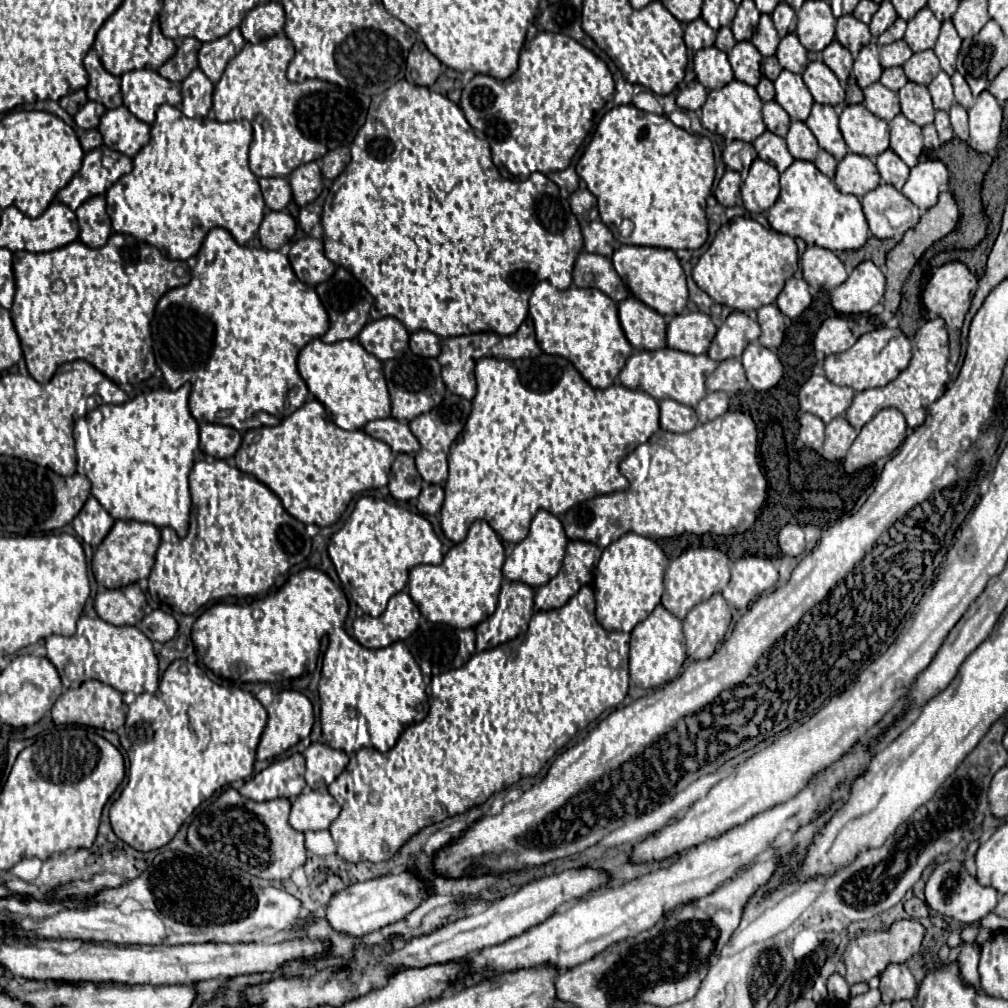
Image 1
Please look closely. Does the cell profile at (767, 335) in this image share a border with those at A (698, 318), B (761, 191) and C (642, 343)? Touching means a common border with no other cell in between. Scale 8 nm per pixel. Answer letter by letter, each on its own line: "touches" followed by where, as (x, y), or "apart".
A: apart
B: apart
C: apart

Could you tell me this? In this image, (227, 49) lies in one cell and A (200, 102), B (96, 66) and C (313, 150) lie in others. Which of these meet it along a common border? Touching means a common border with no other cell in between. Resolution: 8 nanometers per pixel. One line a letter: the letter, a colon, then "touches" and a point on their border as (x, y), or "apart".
A: touches (206, 75)
B: apart
C: touches (229, 61)

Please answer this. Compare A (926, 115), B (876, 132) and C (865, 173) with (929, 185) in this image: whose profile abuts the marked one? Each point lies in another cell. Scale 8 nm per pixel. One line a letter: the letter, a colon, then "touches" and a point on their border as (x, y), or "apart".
A: apart
B: apart
C: apart

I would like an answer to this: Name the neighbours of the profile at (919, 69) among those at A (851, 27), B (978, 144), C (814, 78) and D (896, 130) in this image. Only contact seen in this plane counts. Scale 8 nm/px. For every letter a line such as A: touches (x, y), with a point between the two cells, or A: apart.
A: apart
B: apart
C: apart
D: apart

